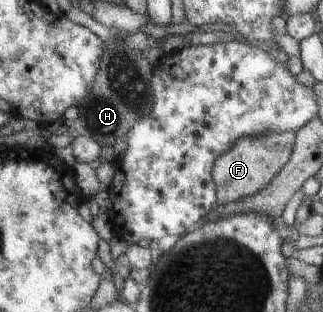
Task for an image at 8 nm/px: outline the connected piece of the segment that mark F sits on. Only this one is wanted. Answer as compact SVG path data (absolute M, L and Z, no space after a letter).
M271 131L254 137L236 138L229 150L223 151L212 164L211 176L216 186L215 205L224 205L260 191L289 160L295 132Z

